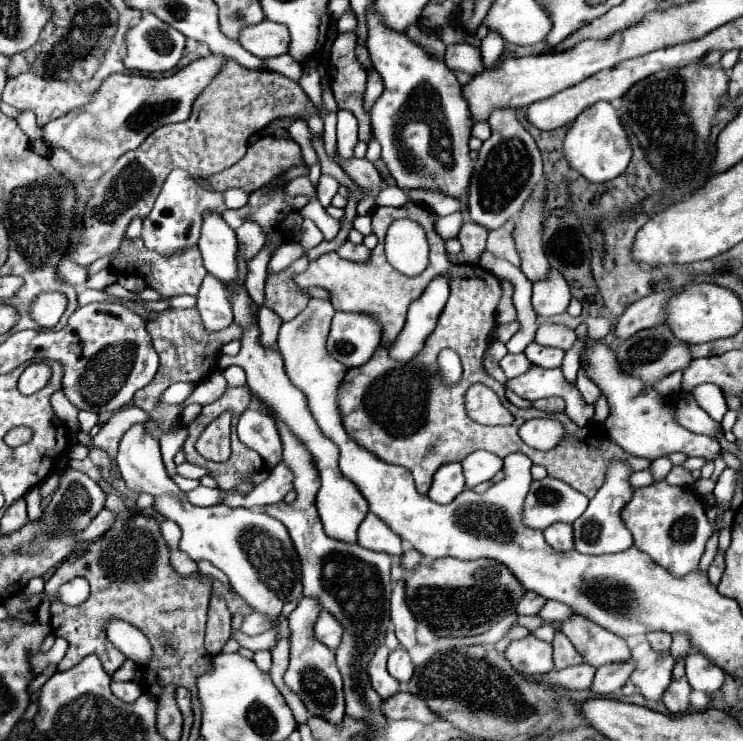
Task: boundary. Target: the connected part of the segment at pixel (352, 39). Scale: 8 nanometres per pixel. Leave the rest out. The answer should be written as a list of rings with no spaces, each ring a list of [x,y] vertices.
[[[338,33],[330,51],[330,87],[340,109],[354,113],[358,119],[358,137],[368,143],[370,139],[370,117],[362,109],[366,69],[356,59],[356,35]]]

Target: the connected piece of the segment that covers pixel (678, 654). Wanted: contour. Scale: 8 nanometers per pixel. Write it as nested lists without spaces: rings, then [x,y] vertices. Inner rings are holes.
[[[676,633],[674,635],[674,643],[672,643],[672,649],[670,649],[670,653],[672,653],[672,659],[678,663],[686,653],[688,653],[688,649],[690,649],[690,643],[688,643],[688,637],[686,635],[680,635],[680,633]]]

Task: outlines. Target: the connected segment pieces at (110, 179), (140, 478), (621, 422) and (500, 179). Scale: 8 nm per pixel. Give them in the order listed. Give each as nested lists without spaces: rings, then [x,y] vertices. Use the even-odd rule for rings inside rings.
[[[228,59],[224,63],[224,67],[220,69],[220,73],[212,79],[212,83],[208,85],[208,89],[204,89],[198,99],[194,101],[192,107],[192,115],[182,121],[182,123],[170,123],[164,125],[160,129],[156,129],[154,133],[148,135],[148,139],[134,151],[124,153],[116,165],[112,169],[108,169],[94,185],[92,185],[92,197],[86,203],[84,209],[84,231],[82,231],[82,239],[80,243],[70,251],[70,259],[76,265],[88,267],[90,263],[94,263],[96,259],[108,255],[114,247],[120,245],[120,241],[124,239],[126,227],[130,225],[130,221],[134,217],[146,217],[152,211],[152,205],[162,189],[164,179],[168,177],[168,173],[172,169],[186,169],[188,173],[194,173],[196,179],[200,177],[208,177],[216,171],[224,171],[230,165],[234,165],[236,161],[240,161],[246,155],[248,149],[248,139],[250,135],[266,129],[266,125],[274,119],[282,119],[282,117],[302,117],[306,113],[318,113],[316,107],[312,105],[312,101],[306,97],[306,93],[302,91],[302,87],[298,83],[294,83],[292,79],[274,73],[274,71],[250,71],[240,67],[236,61]]]
[[[134,425],[128,429],[126,437],[120,441],[118,469],[126,487],[140,495],[150,493],[154,497],[154,509],[164,517],[174,521],[180,531],[180,551],[186,553],[206,575],[222,581],[218,569],[228,577],[232,589],[252,605],[254,611],[266,613],[276,619],[284,603],[302,597],[302,571],[300,557],[286,527],[258,509],[228,507],[224,503],[212,507],[196,507],[186,499],[186,493],[170,479],[162,457],[158,439],[144,431],[144,425]],[[212,563],[216,569],[212,569]]]
[[[594,343],[592,347],[586,347],[584,353],[586,353],[586,361],[590,363],[586,375],[592,381],[596,381],[596,385],[602,389],[610,405],[610,415],[604,421],[608,437],[612,437],[612,441],[616,441],[616,445],[620,445],[628,455],[654,461],[662,455],[670,455],[676,451],[686,453],[688,457],[706,457],[706,459],[712,459],[720,453],[720,445],[714,437],[696,435],[676,425],[672,421],[670,403],[664,401],[664,397],[658,395],[650,385],[636,381],[636,377],[624,377],[624,373],[616,369],[616,357],[610,353],[606,345]]]
[[[502,109],[488,119],[492,135],[482,143],[478,159],[474,161],[474,173],[468,185],[468,211],[470,219],[488,231],[502,227],[508,219],[522,211],[522,205],[542,181],[542,157],[532,135],[516,119],[514,109]]]

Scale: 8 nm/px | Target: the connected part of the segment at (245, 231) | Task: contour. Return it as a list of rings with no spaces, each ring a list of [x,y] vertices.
[[[248,221],[240,229],[236,229],[236,235],[238,235],[240,251],[242,251],[246,261],[250,261],[262,249],[262,245],[266,241],[264,231],[256,223],[252,223],[252,221]]]

